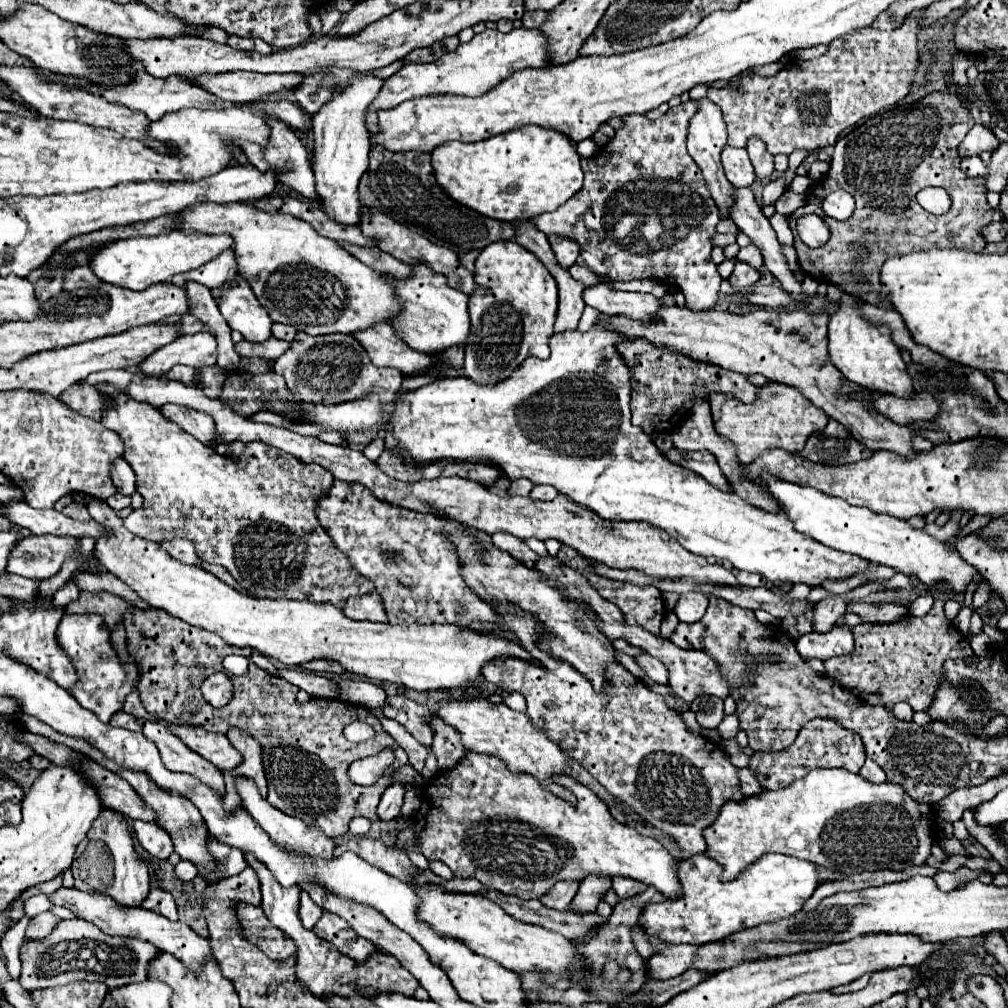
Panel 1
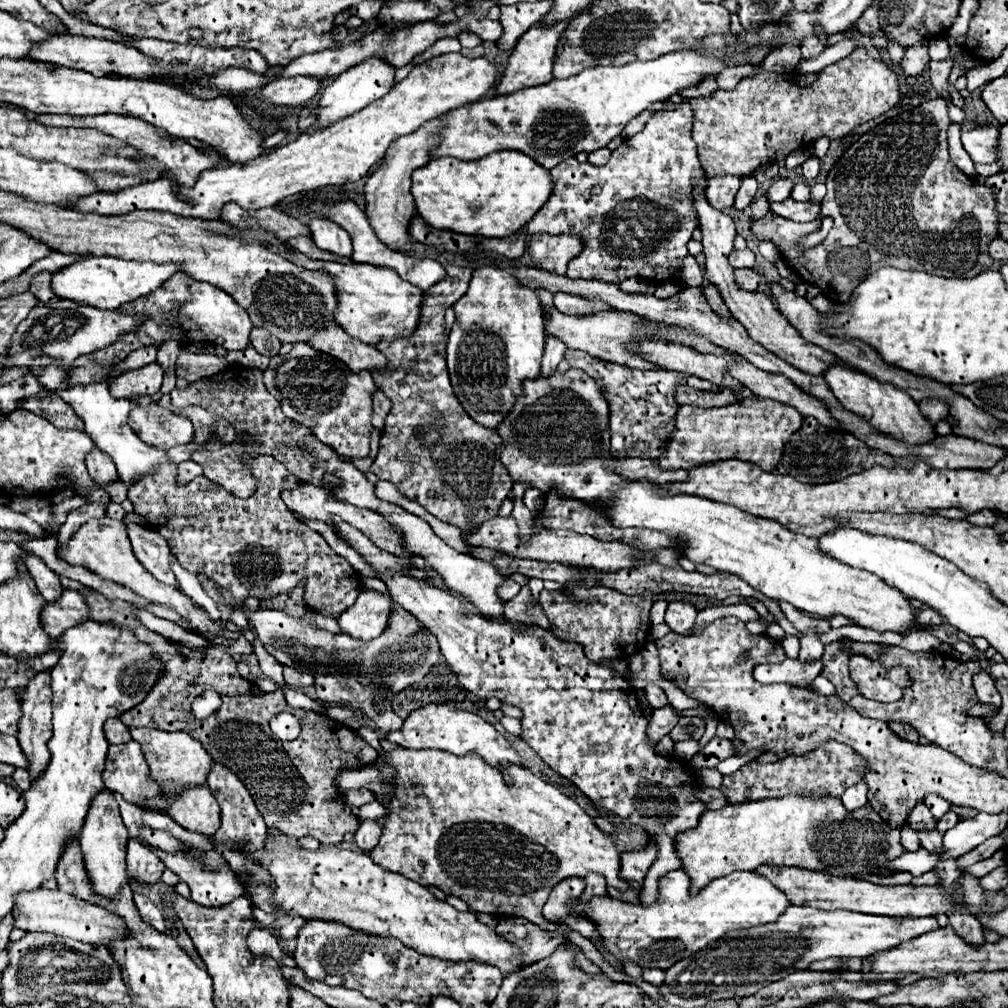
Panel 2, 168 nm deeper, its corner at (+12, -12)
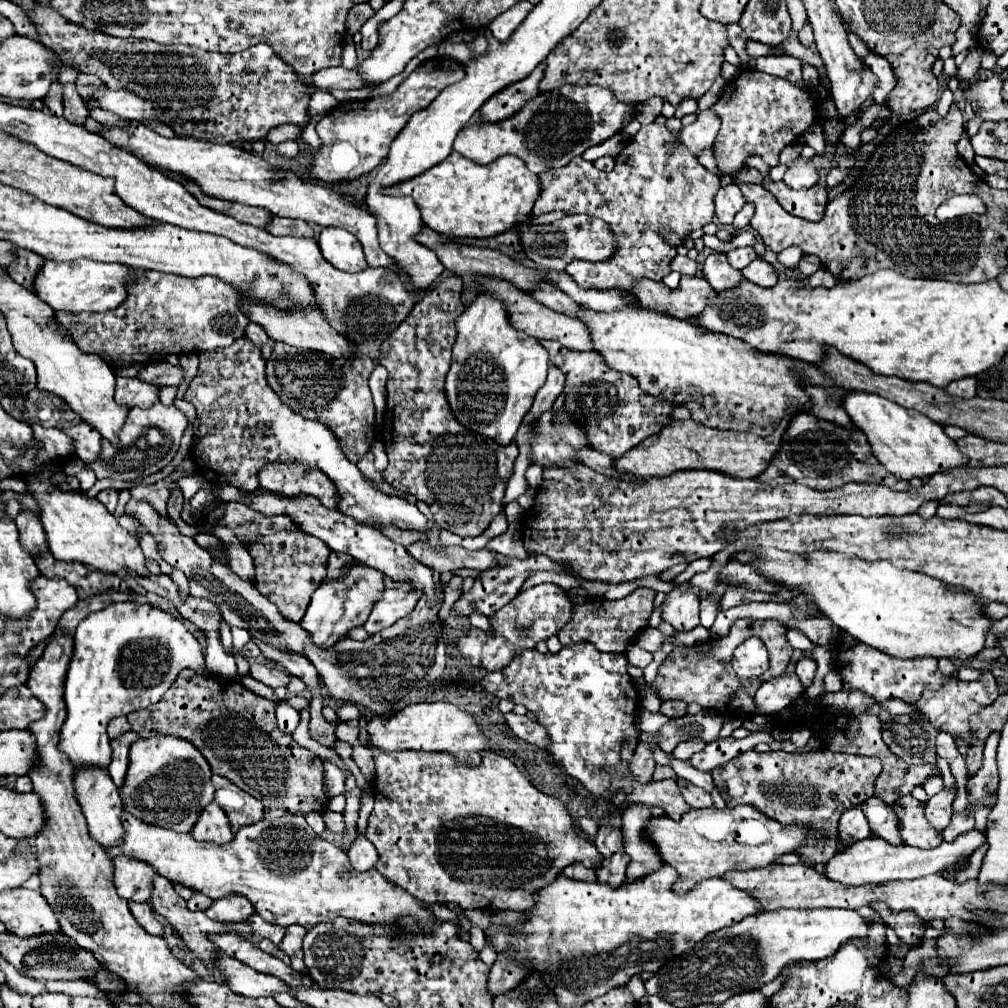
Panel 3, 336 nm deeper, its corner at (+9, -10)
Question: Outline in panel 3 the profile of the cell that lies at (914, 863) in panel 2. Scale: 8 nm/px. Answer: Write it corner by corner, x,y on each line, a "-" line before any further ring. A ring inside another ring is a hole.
970,830
962,836
958,836
954,842
942,842
938,848
932,848
932,850
920,850
920,848
912,848
912,846
904,846
904,844
894,846
878,836
870,836
866,840
860,840
856,844
848,846
848,850
842,850
832,860
828,860
828,864
824,868
824,876
830,880
836,880
840,884
846,884
846,886
866,886
866,884
880,884
880,882
888,882
888,880
924,878
930,874
938,874
948,866
954,866
960,858
970,856
978,846
982,846
984,840
986,840
984,832

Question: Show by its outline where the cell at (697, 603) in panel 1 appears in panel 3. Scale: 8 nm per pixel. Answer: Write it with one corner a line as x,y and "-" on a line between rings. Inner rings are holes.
672,590
662,604
662,620
678,632
688,632
698,626
700,598
692,590

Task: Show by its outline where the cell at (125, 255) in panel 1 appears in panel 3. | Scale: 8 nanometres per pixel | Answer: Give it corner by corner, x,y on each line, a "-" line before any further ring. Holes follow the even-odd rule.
86,258
72,262
46,260
34,278
34,292
54,310
108,312
124,302
128,278
134,278
134,272
124,264
104,264

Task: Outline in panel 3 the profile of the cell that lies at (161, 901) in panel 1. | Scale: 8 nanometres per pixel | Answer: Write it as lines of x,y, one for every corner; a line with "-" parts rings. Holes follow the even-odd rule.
130,902
128,908
130,908
132,916
136,918
136,922
138,922
148,934
154,934
154,936
162,936
162,934
164,934
164,928
162,928
162,924
158,922
158,918
156,918
156,914
152,912
152,908
148,906
148,902
144,902
144,904

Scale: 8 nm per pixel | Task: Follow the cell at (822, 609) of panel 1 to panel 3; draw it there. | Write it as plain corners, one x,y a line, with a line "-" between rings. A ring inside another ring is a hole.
802,658
796,664
796,676
800,676
800,682
804,682
804,686
808,688
814,680
814,672
816,672
816,662
810,658

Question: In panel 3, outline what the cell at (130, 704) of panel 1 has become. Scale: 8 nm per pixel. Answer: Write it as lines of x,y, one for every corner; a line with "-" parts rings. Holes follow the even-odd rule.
152,736
132,744
128,754
128,774
120,788
124,810
152,826
170,828
176,832
190,832
200,816
200,810
214,798
210,782
212,770
206,758
186,740
176,736

